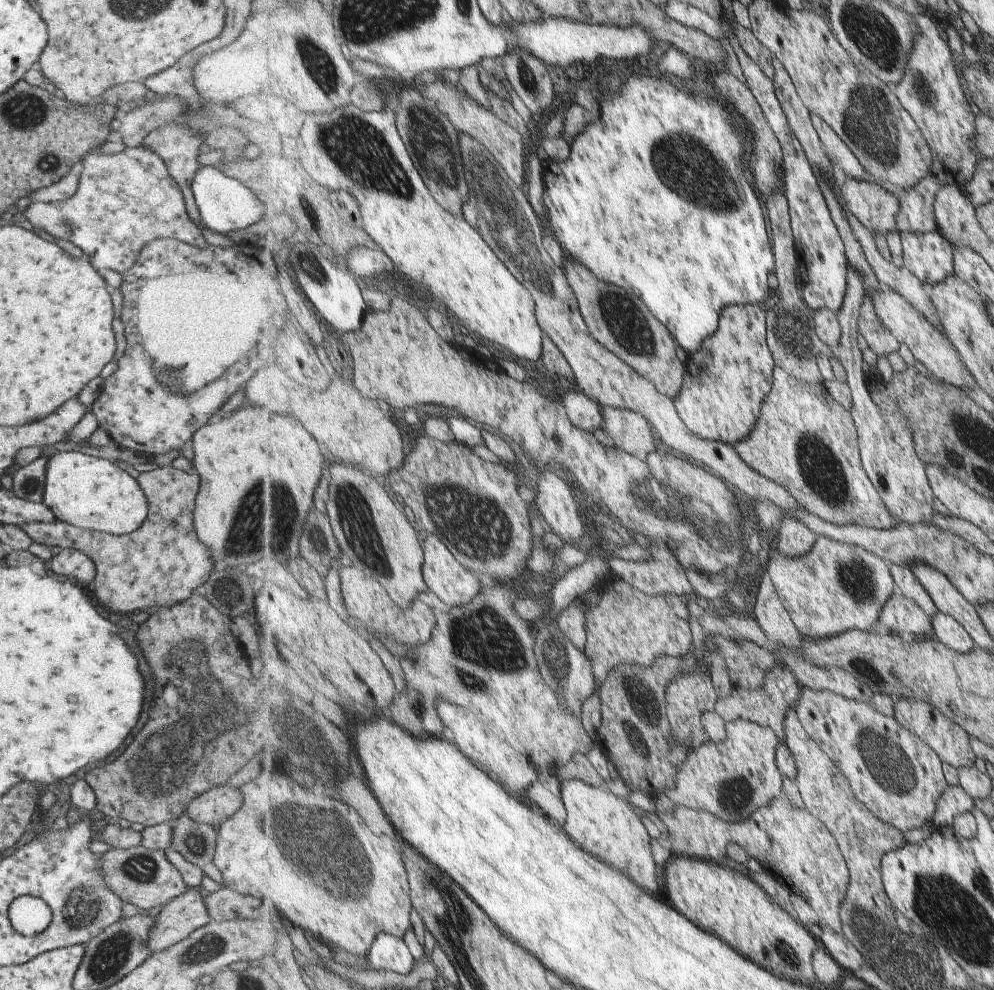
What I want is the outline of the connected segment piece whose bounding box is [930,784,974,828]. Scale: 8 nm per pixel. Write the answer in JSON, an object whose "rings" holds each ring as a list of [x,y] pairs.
{"rings":[[[949,784],[935,802],[935,812],[930,825],[935,828],[951,826],[954,816],[972,813],[973,808],[974,800],[969,794],[959,784]]]}

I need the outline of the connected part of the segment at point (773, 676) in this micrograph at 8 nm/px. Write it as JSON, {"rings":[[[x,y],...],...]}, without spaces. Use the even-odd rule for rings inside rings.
{"rings":[[[779,664],[768,671],[766,683],[757,690],[732,686],[731,696],[727,698],[717,697],[715,712],[726,722],[743,719],[756,723],[762,727],[772,728],[775,735],[785,745],[785,717],[795,708],[802,698],[802,687],[790,668]]]}

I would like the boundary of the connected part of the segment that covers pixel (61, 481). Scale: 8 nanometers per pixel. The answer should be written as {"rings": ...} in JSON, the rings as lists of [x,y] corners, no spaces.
{"rings":[[[76,451],[53,452],[48,458],[42,503],[57,521],[107,535],[129,534],[139,528],[148,504],[137,481],[114,463]]]}

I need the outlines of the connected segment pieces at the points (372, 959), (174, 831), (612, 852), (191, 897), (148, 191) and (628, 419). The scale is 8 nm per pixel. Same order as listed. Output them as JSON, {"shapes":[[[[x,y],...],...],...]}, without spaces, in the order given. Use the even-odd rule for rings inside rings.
{"shapes":[[[[380,931],[364,957],[370,969],[392,970],[399,974],[409,974],[415,964],[407,942],[393,932]]],[[[179,813],[169,822],[171,829],[170,846],[187,862],[201,867],[212,862],[215,828],[196,823],[184,813]]],[[[578,778],[562,782],[561,795],[568,812],[564,829],[575,842],[579,842],[579,846],[583,846],[583,850],[603,858],[603,862],[611,862],[611,866],[617,866],[623,874],[635,878],[639,886],[651,892],[659,890],[651,836],[626,799],[617,798],[604,786],[595,788]]],[[[201,888],[185,889],[154,911],[155,920],[148,932],[146,945],[150,952],[162,951],[183,940],[196,928],[211,921],[202,898]]],[[[127,147],[121,153],[108,155],[98,150],[87,153],[81,160],[83,168],[79,176],[79,184],[75,193],[63,202],[33,202],[25,208],[25,218],[31,226],[51,234],[56,238],[63,238],[77,230],[63,230],[65,222],[71,218],[89,218],[93,220],[93,230],[79,232],[83,234],[83,242],[89,244],[91,250],[90,262],[98,272],[117,271],[125,272],[138,257],[138,250],[149,241],[159,239],[175,239],[191,246],[203,247],[203,237],[195,225],[189,221],[183,205],[183,193],[174,178],[168,173],[163,161],[154,153],[143,147]]],[[[602,406],[603,430],[613,438],[615,446],[647,462],[647,456],[660,446],[654,426],[642,415],[629,409]]]]}

